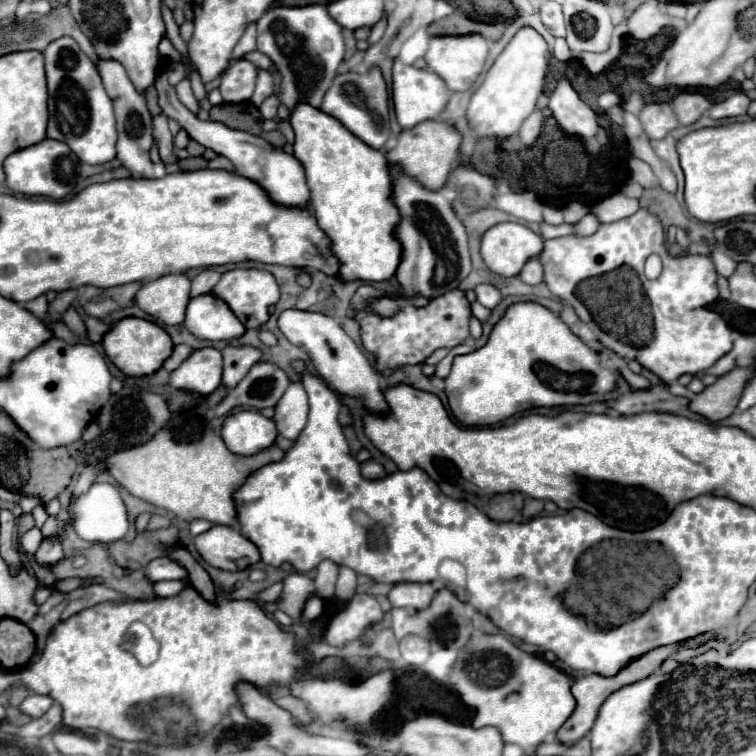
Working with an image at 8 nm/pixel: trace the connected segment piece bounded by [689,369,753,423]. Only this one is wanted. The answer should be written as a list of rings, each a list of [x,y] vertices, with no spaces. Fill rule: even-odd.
[[[733,369],[733,371],[729,371],[727,375],[719,377],[713,385],[709,385],[705,389],[707,397],[705,397],[705,391],[697,393],[691,399],[689,409],[707,417],[713,423],[727,419],[735,411],[739,397],[741,397],[741,391],[743,391],[743,385],[747,383],[747,379],[751,375],[753,375],[753,369]]]

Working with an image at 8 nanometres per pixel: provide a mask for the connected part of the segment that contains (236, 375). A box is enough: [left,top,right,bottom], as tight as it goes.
[223,345,261,389]

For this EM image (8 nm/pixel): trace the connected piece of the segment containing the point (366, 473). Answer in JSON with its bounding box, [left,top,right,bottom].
[361,461,385,479]

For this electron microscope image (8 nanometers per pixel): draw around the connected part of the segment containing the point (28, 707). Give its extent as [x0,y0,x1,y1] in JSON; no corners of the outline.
[19,695,53,717]

